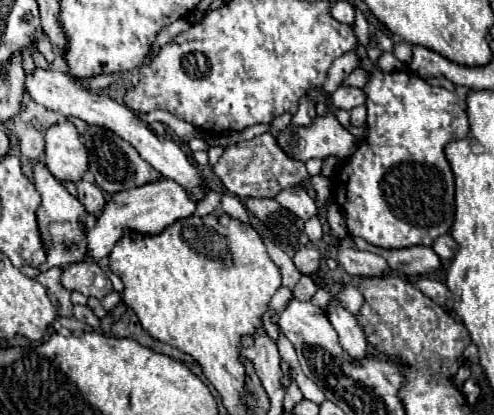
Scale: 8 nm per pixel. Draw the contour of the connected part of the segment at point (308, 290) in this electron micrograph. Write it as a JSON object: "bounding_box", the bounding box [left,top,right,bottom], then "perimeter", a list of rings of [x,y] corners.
{"bounding_box":[295,276,317,302],"perimeter":[[[301,276],[299,286],[297,286],[297,292],[295,292],[297,298],[301,302],[309,302],[315,296],[315,292],[317,292],[317,284],[313,282],[313,278],[311,276]]]}

